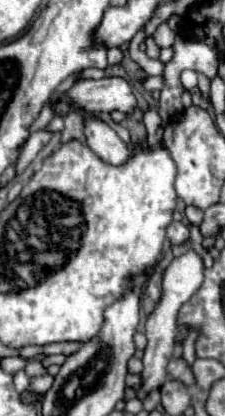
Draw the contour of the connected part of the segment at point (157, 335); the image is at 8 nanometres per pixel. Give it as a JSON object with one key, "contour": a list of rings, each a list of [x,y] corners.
{"contour":[[[189,249],[181,257],[173,259],[173,263],[165,269],[165,273],[163,273],[163,295],[161,295],[159,303],[155,305],[155,309],[147,317],[147,341],[149,343],[143,351],[143,373],[141,373],[143,389],[137,393],[139,399],[145,399],[145,395],[151,389],[161,387],[165,383],[167,363],[173,357],[173,345],[175,345],[175,333],[177,333],[177,313],[191,299],[191,295],[201,287],[203,271],[205,271],[203,259],[193,249]]]}

